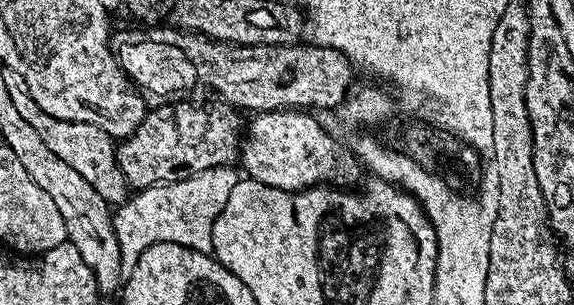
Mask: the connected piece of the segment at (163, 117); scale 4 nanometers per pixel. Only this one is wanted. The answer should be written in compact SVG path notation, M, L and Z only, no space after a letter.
M169 102L158 104L161 104L158 108L146 111L141 125L124 137L117 148L117 161L130 189L149 190L162 182L184 180L194 172L238 163L243 147L243 120L241 124L238 113L228 103L217 102L214 108L196 108L193 104L177 104L172 108Z

